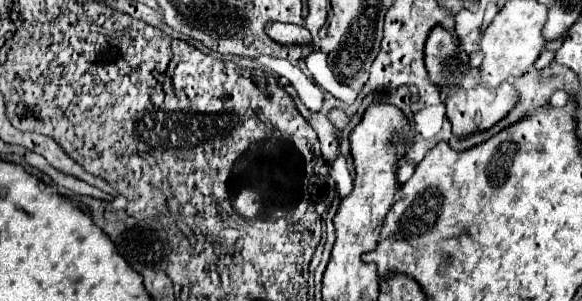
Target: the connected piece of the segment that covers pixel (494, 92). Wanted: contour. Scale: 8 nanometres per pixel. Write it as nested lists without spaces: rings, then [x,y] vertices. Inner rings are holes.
[[[441,24],[433,26],[433,30],[427,36],[425,42],[425,68],[429,72],[431,84],[435,84],[441,92],[441,98],[447,106],[447,118],[453,124],[455,136],[463,138],[475,130],[491,128],[495,122],[499,122],[517,102],[517,90],[507,84],[507,90],[501,88],[489,88],[483,84],[483,74],[479,68],[473,68],[469,62],[469,56],[459,48],[459,40],[453,30],[443,28]]]

